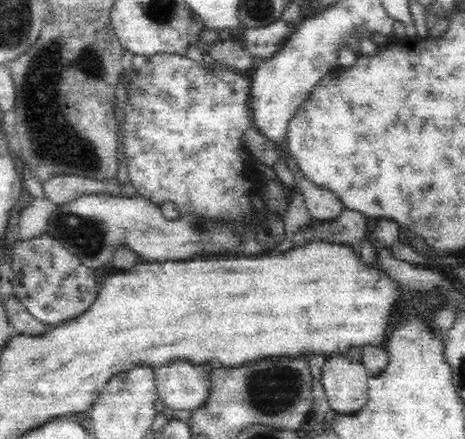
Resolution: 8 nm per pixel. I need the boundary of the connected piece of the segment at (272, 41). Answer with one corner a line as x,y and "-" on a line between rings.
281,19
262,29
247,28
242,32
241,40
245,48
253,54
256,64
277,54
292,37
292,27

